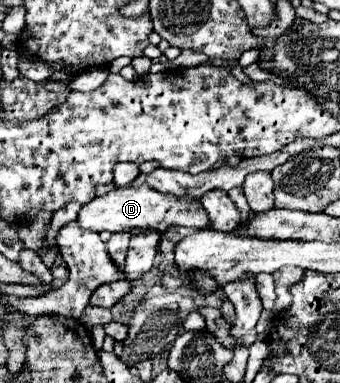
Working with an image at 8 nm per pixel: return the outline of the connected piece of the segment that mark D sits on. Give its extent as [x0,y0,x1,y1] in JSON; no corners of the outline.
[79,185,209,235]

